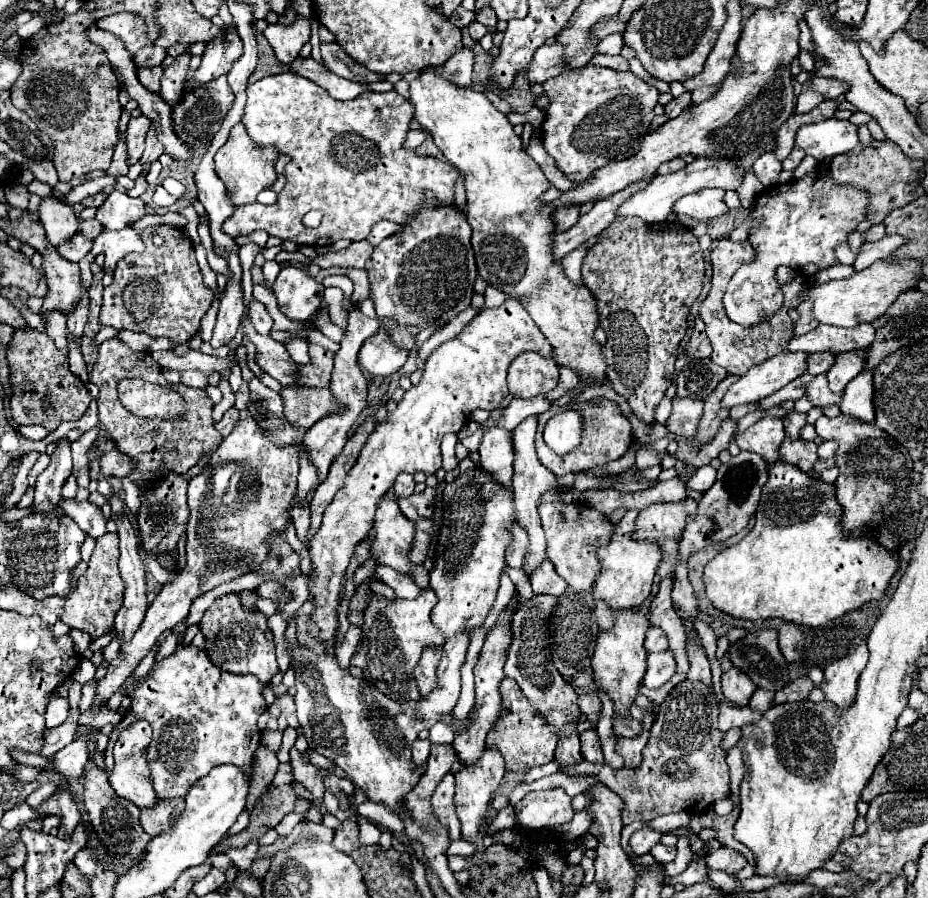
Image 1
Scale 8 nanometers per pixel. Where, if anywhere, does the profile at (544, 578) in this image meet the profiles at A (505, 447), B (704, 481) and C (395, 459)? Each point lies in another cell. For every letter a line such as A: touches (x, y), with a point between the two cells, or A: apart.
A: apart
B: apart
C: apart

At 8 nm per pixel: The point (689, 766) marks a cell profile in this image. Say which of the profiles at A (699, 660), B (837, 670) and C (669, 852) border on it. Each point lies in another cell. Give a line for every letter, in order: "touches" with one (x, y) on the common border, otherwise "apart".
A: touches (700, 682)
B: apart
C: apart

